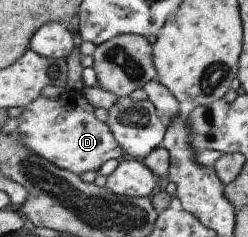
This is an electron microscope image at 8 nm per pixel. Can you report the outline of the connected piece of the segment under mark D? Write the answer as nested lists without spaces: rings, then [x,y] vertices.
[[[81,91],[63,92],[58,99],[47,99],[41,95],[18,117],[21,124],[16,129],[16,138],[32,148],[36,155],[49,159],[65,170],[78,175],[98,171],[110,159],[120,159],[125,149],[118,143],[110,126],[96,117],[94,109]]]

